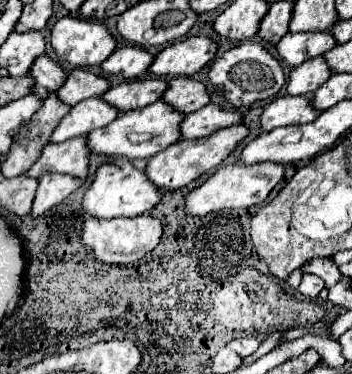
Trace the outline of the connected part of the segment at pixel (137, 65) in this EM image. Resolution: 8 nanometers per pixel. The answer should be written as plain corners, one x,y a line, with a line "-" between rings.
127,45
121,49
115,49
113,55
101,65
101,69
109,75
121,75
125,79
137,79
143,77
153,63
153,55
135,45

